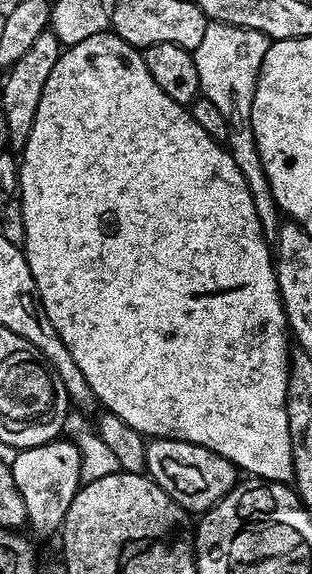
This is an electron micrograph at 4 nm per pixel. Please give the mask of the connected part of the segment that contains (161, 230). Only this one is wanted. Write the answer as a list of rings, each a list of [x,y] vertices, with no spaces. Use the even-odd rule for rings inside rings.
[[[107,32],[63,49],[56,68],[52,68],[52,76],[48,76],[48,84],[44,84],[44,96],[40,96],[32,132],[20,152],[17,193],[24,212],[24,251],[44,312],[48,312],[52,328],[56,328],[60,340],[64,340],[64,348],[72,352],[72,360],[76,360],[80,372],[84,372],[84,380],[88,380],[95,399],[144,436],[179,438],[200,444],[224,456],[224,460],[237,466],[239,471],[246,473],[247,470],[250,473],[247,475],[255,479],[289,483],[294,476],[286,411],[292,338],[278,291],[271,243],[262,230],[260,216],[256,216],[252,192],[229,149],[208,136],[208,132],[196,124],[189,109],[172,100],[172,96],[167,96],[160,84],[152,80],[152,72],[148,72],[139,47],[128,44],[116,33]]]

